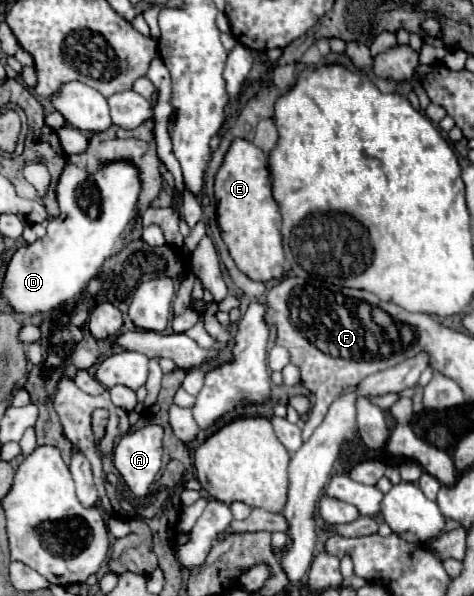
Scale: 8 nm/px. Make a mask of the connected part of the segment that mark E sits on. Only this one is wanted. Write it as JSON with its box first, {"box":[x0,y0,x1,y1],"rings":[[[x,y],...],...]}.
{"box":[214,140,284,280],"rings":[[[232,140],[222,166],[214,178],[214,198],[218,202],[218,226],[232,260],[252,280],[272,280],[284,276],[284,250],[280,236],[280,212],[272,198],[268,156],[250,140]]]}

